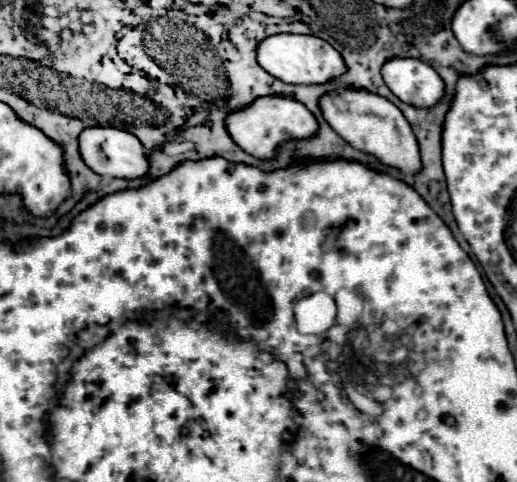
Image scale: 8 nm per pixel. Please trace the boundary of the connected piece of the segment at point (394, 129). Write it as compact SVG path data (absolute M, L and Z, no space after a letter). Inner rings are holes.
M342 87L322 95L318 105L328 125L352 147L372 153L380 159L380 163L398 167L404 173L418 171L420 167L418 143L414 139L414 133L410 131L410 123L406 123L406 117L402 115L402 111L398 111L398 107L390 99L370 93L366 89Z

